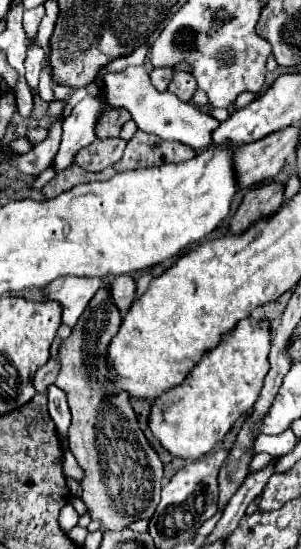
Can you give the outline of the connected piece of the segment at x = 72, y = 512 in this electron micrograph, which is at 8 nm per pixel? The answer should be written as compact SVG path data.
M70 503L64 505L62 511L60 511L60 527L62 527L64 531L70 531L76 523L78 523L78 513L76 513L76 509L74 509Z

